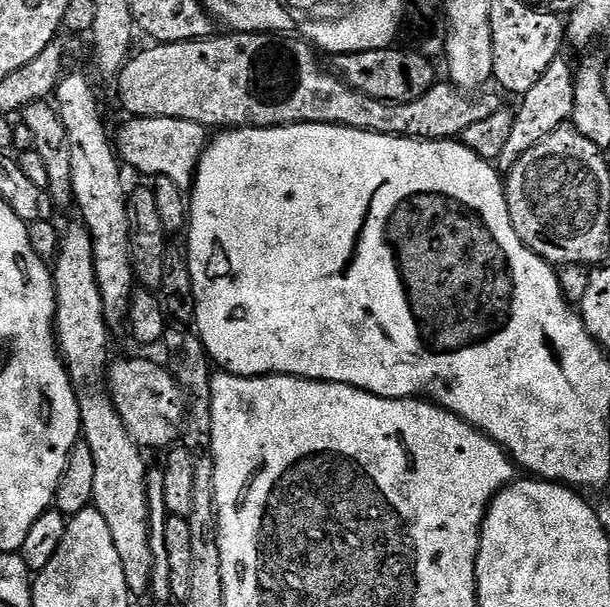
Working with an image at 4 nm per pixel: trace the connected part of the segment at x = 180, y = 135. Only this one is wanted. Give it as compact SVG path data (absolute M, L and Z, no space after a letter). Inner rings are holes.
M130 117L116 131L116 154L127 168L149 177L168 177L182 191L189 192L198 172L198 162L206 151L207 128L196 121L176 117Z

